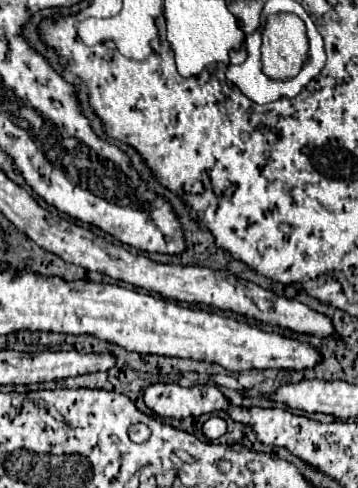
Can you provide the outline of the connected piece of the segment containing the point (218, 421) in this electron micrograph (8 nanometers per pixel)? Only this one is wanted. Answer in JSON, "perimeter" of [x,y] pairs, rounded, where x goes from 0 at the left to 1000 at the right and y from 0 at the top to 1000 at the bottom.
{"perimeter":[[[587,852],[564,881],[570,881],[575,898],[609,898],[609,893],[620,893],[631,885],[631,865],[615,852]]]}

